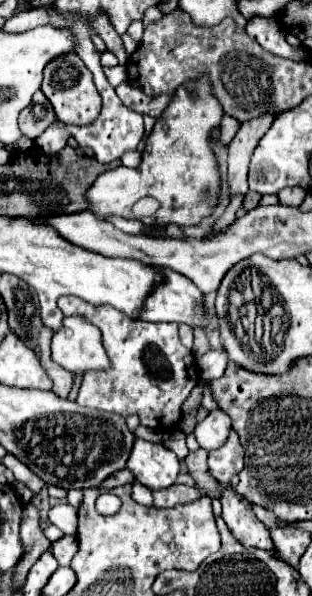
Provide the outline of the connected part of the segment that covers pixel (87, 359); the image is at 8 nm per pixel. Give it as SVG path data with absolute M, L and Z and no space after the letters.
M68 316L52 336L52 360L68 372L108 368L100 330L82 316Z

